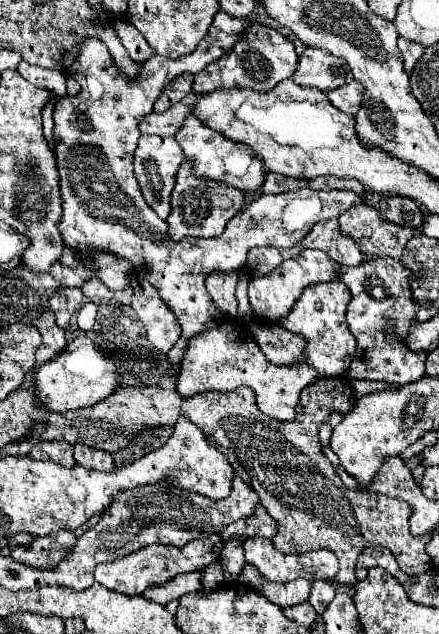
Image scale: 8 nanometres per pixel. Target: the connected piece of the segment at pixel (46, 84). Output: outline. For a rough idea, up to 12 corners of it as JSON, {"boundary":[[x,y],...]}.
{"boundary":[[21,61],[17,71],[35,87],[65,93],[65,73]]}

